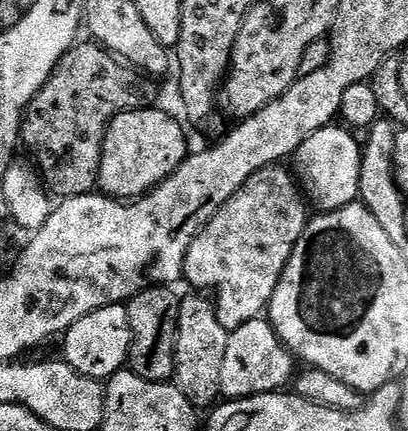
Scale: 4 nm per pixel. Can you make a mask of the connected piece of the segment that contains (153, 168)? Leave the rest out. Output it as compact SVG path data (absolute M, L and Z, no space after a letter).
M159 107L145 109L128 109L118 113L110 121L110 128L102 144L102 170L98 176L98 184L103 194L119 199L137 199L145 197L155 185L174 174L175 169L186 160L186 133L182 130L183 122L169 117Z

